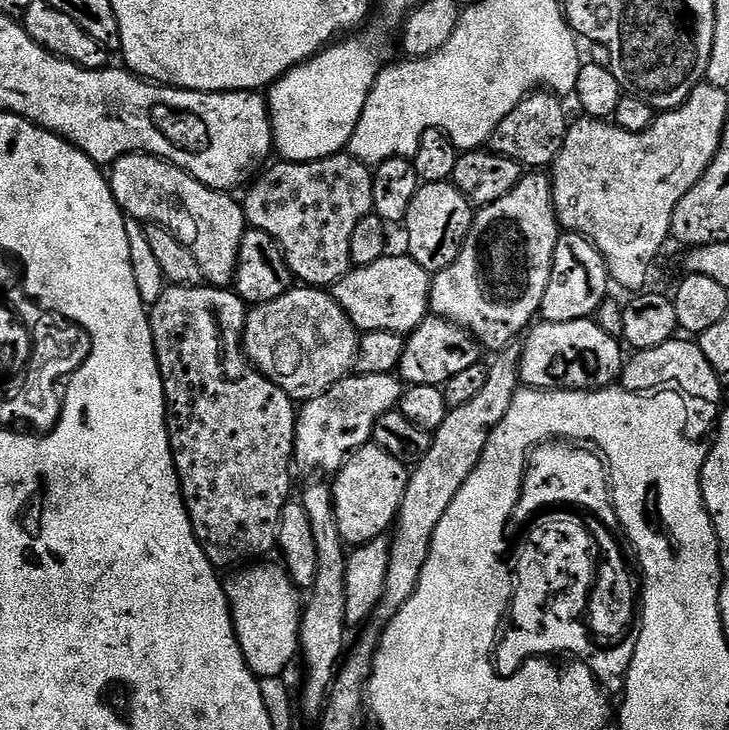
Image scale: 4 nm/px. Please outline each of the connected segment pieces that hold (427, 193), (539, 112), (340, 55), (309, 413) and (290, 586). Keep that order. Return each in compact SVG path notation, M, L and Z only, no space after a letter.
M450 182L421 183L420 189L410 202L410 210L406 210L406 218L402 225L402 231L408 235L407 255L430 274L446 270L446 266L450 266L450 262L454 262L454 258L458 258L462 250L473 215L473 205L469 204L468 199Z
M547 90L533 91L525 96L522 102L518 102L518 106L514 110L510 110L510 114L506 114L506 118L502 118L502 122L498 122L494 134L488 140L487 147L500 156L516 160L525 169L547 169L558 158L558 150L562 150L562 142L568 133L570 116L564 113L564 104L565 101L561 97Z
M356 34L337 39L306 62L294 66L267 89L272 142L285 161L314 163L347 149L376 75L386 64L378 37L352 35Z
M349 374L321 396L303 401L296 418L295 467L304 472L339 472L357 448L371 441L376 419L399 405L404 390L405 385L396 374Z
M264 563L235 569L224 585L244 661L259 679L277 679L299 653L302 594L283 567Z

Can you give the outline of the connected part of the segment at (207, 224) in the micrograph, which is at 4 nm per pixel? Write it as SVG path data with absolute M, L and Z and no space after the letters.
M143 152L119 156L110 166L107 177L110 190L125 217L144 224L161 225L179 237L185 235L184 216L188 219L193 232L190 247L194 262L198 262L205 281L211 287L228 288L235 281L238 246L246 230L244 210L239 199L231 200L233 197L229 193L207 188L178 166Z

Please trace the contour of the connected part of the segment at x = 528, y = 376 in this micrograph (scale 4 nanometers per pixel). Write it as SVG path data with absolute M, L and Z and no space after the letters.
M592 318L574 322L541 319L527 329L522 343L520 382L525 388L595 392L598 388L613 387L626 363L626 352L621 341Z

